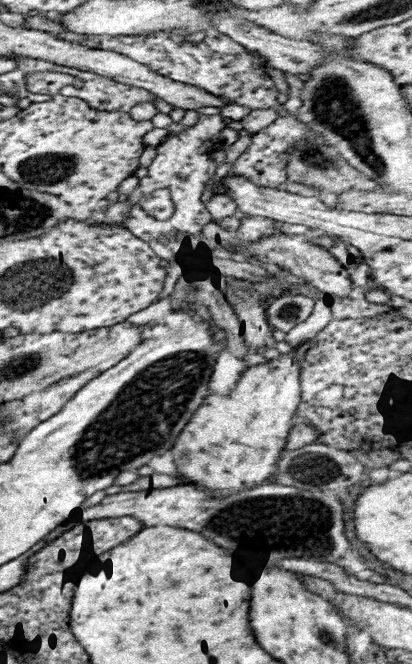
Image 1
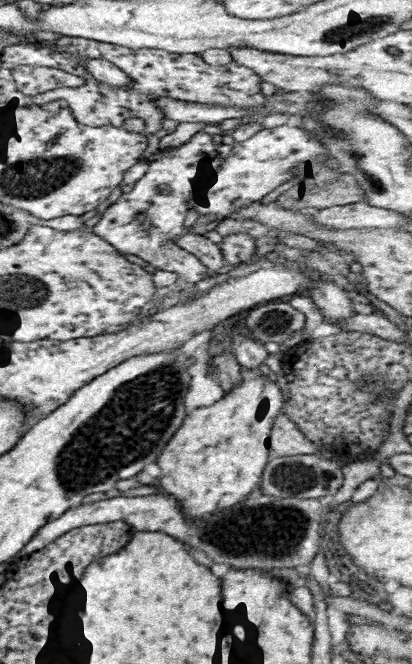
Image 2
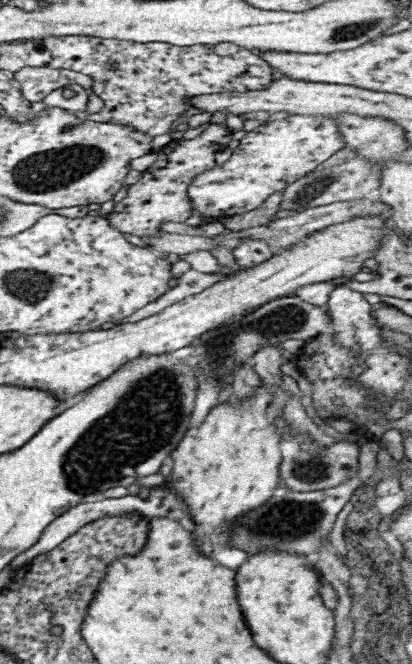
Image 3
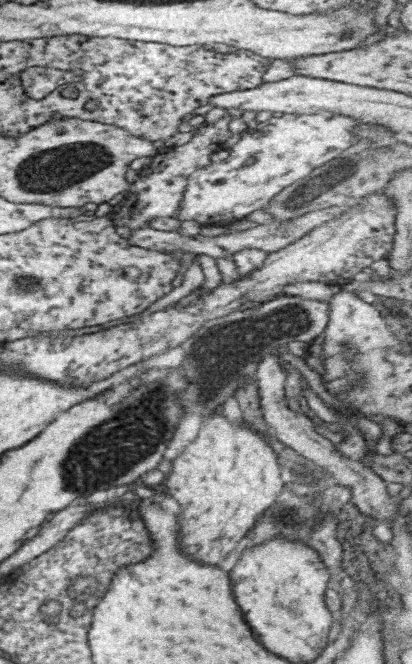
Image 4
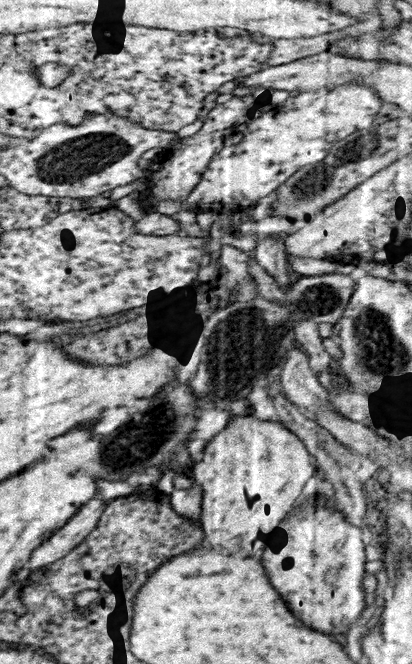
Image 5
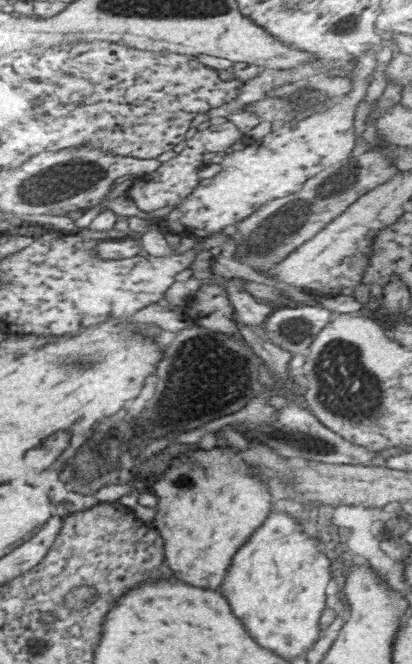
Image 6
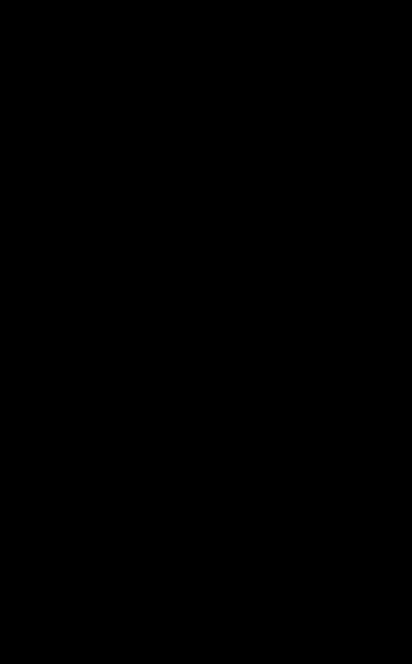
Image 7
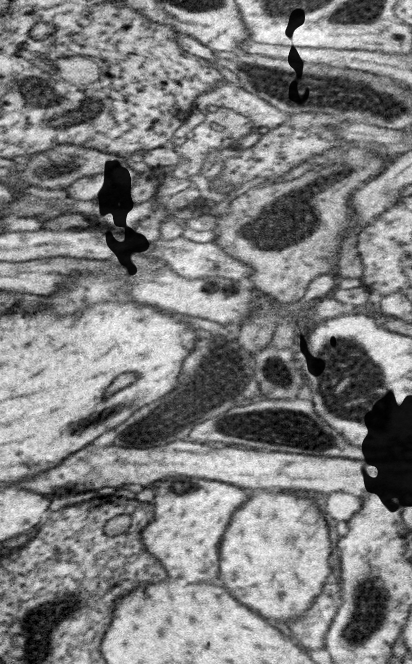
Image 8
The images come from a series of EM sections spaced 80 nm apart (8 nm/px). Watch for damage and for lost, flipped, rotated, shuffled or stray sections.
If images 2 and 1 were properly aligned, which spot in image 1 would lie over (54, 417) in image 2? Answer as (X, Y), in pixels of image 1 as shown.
(60, 416)

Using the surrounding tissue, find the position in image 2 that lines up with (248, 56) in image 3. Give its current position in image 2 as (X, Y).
(237, 64)

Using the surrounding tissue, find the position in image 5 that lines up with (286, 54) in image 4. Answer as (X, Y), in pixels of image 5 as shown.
(296, 35)

